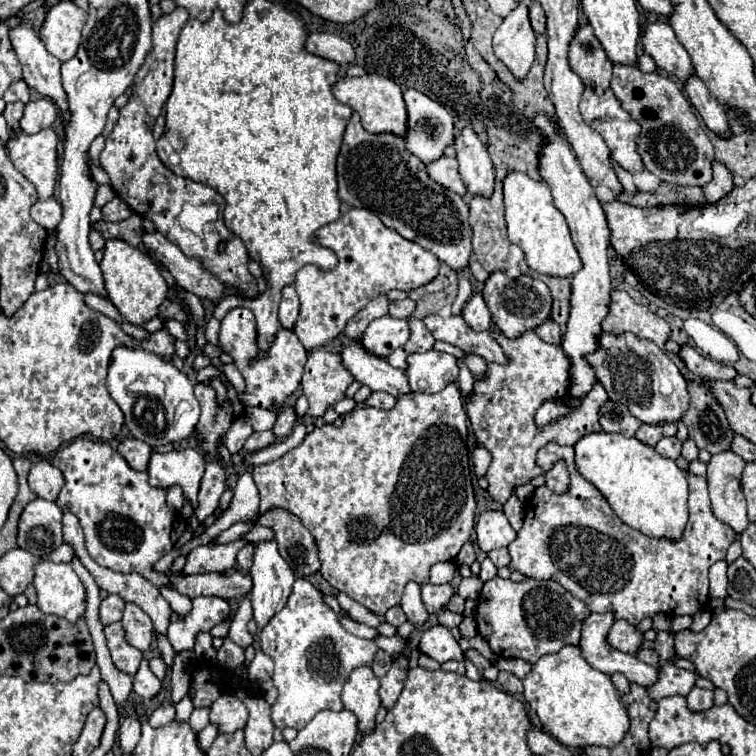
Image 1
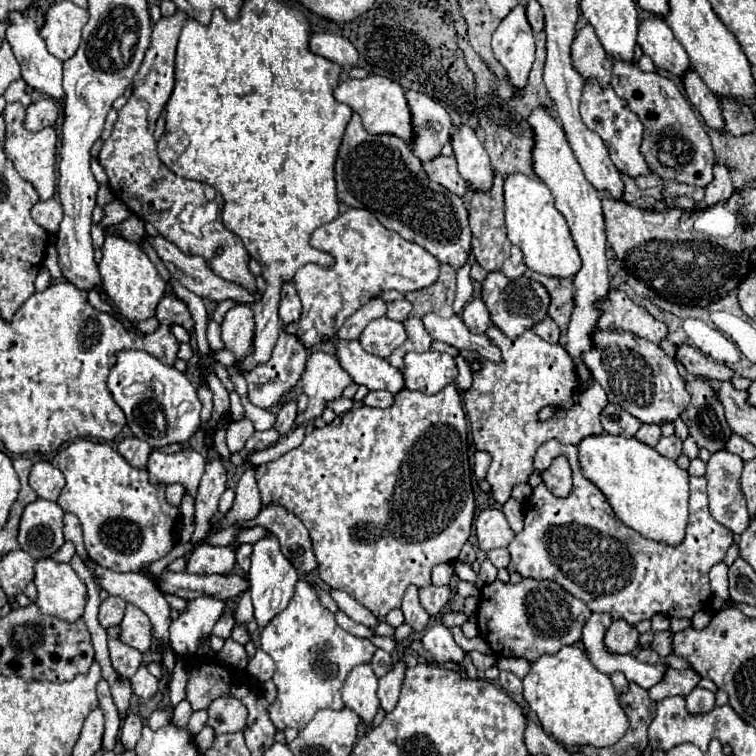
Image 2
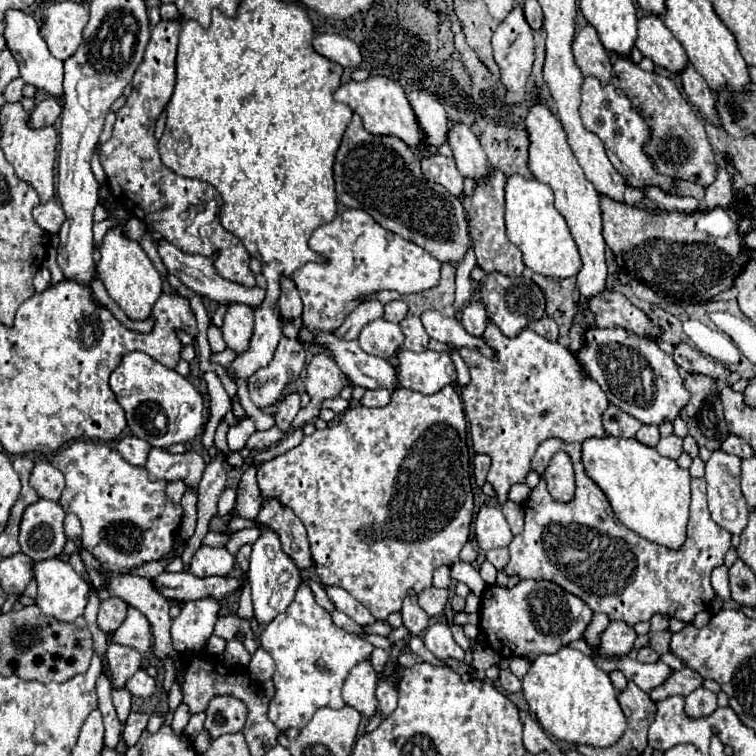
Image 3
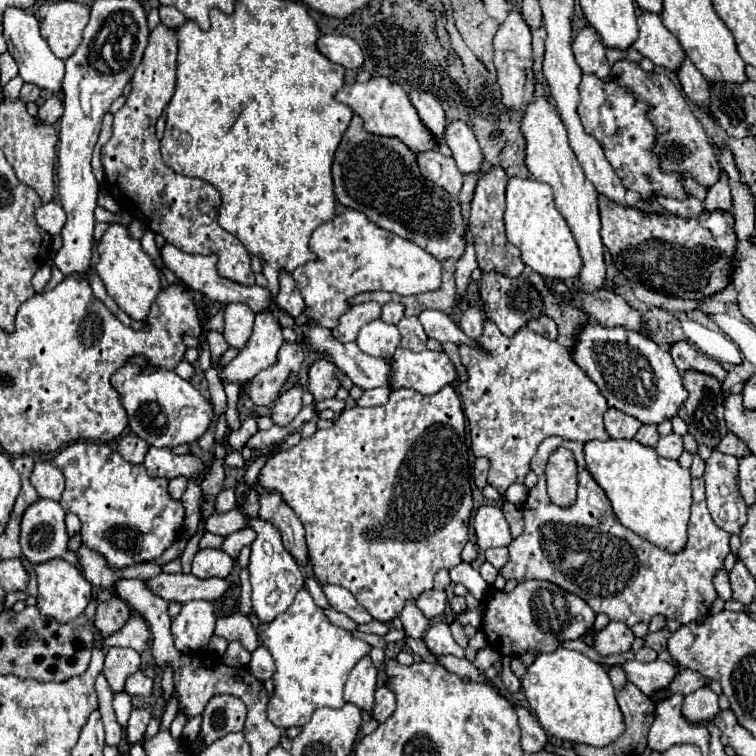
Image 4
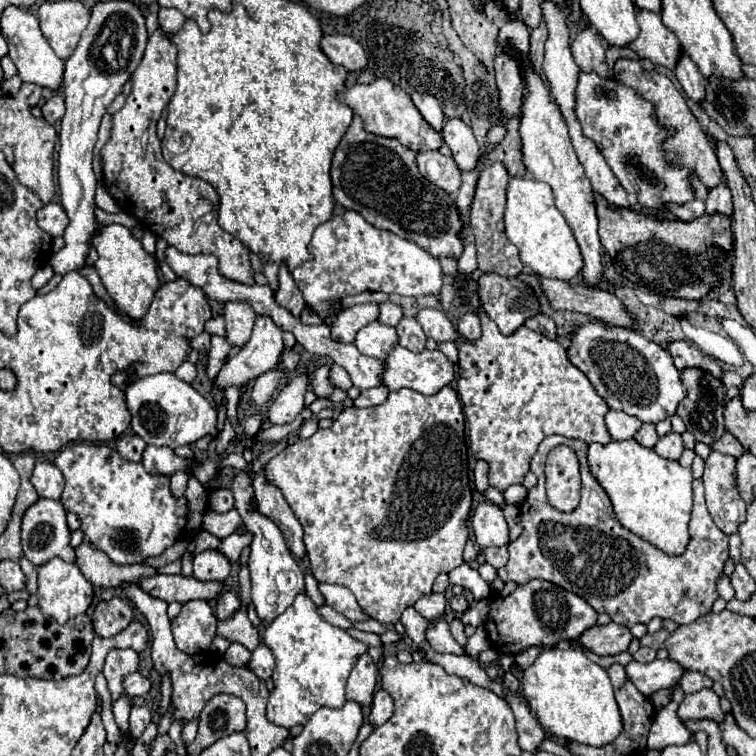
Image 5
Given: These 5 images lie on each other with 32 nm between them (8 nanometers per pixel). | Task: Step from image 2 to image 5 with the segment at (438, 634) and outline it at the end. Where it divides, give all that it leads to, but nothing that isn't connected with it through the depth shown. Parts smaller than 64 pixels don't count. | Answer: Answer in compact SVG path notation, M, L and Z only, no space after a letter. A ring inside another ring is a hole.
M438 620L438 622L434 622L434 624L426 630L426 640L428 640L428 644L432 646L432 650L436 650L436 652L464 654L462 646L452 638L446 620Z

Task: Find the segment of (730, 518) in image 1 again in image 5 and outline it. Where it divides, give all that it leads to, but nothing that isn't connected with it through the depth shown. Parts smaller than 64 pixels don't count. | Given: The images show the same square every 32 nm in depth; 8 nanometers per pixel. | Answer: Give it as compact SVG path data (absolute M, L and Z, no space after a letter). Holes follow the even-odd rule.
M710 452L702 476L706 488L706 506L714 524L724 534L734 534L738 524L746 520L746 502L736 490L736 458L720 452Z

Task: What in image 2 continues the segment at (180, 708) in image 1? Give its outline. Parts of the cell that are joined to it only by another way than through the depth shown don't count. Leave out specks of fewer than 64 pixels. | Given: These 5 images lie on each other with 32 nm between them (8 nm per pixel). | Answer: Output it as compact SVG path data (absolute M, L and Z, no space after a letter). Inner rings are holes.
M182 700L176 708L174 708L174 716L172 716L172 724L176 724L178 728L184 728L190 720L190 714L192 714L192 708L186 700Z

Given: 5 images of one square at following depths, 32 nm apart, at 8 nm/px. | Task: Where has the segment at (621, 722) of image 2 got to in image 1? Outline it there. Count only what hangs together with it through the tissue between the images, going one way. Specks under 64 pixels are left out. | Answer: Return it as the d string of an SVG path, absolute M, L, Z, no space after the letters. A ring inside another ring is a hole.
M564 646L558 654L542 656L534 666L532 672L524 678L524 698L530 708L538 714L544 732L552 734L560 744L570 748L584 748L584 746L616 746L624 734L628 732L628 714L620 702L620 694L614 688L610 676L602 674L600 670L592 668L584 658L578 646Z

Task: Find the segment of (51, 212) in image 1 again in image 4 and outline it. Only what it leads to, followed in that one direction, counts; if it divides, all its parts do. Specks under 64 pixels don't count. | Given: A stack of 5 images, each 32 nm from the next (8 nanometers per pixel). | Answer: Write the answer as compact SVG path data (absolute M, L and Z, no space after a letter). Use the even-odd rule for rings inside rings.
M52 200L52 202L48 202L48 204L42 204L42 206L34 212L34 216L36 216L38 226L40 226L42 230L46 230L48 234L52 234L52 236L60 234L62 228L64 228L64 224L66 224L66 214L64 214L62 206L60 206L56 200Z

